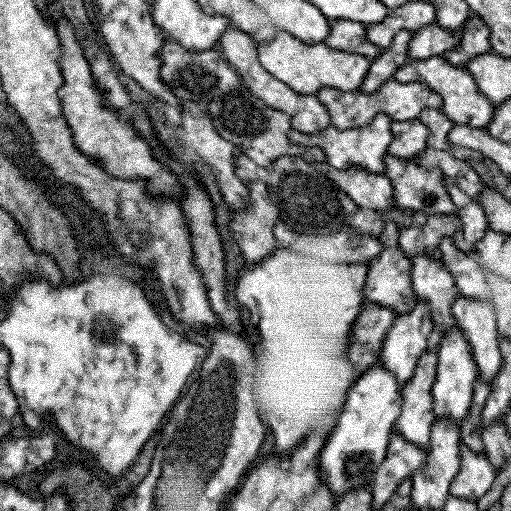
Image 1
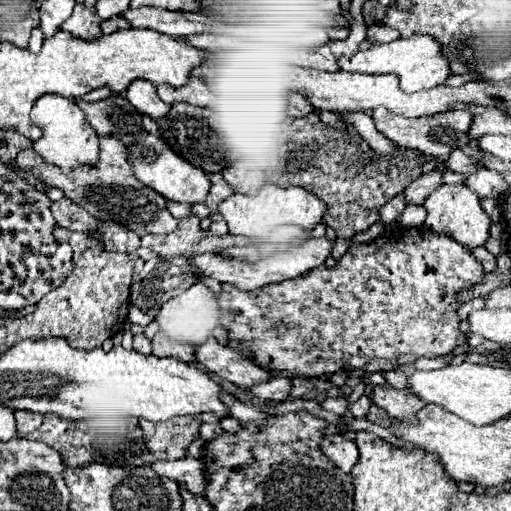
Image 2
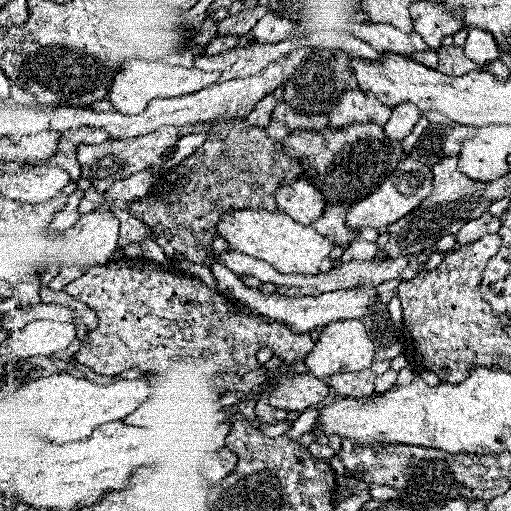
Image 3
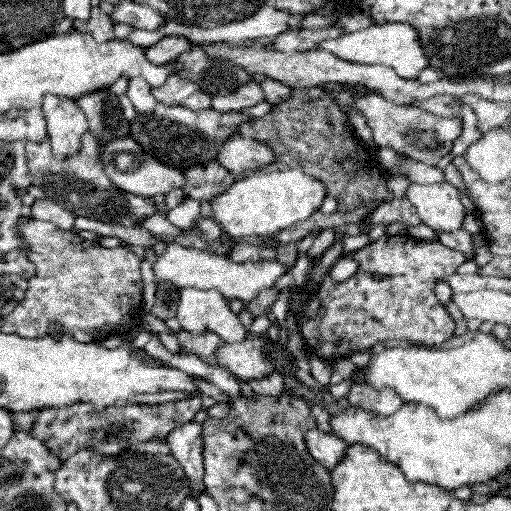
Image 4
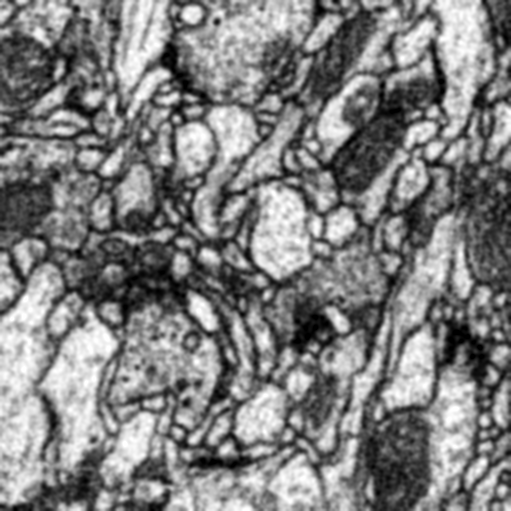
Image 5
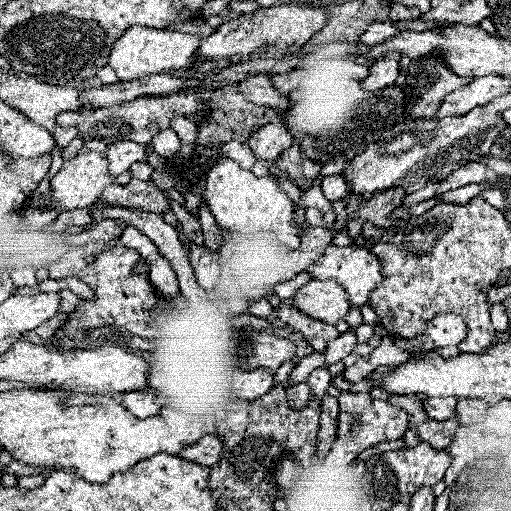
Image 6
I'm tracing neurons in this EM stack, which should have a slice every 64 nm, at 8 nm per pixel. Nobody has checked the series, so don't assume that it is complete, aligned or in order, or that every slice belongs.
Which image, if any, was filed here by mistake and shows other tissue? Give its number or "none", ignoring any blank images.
1

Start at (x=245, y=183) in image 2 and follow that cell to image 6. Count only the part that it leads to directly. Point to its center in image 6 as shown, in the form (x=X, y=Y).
(x=268, y=142)

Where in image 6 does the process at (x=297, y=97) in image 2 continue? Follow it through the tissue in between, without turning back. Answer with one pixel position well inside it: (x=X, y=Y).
(x=259, y=91)

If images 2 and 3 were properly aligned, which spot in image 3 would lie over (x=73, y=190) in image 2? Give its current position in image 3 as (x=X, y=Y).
(x=476, y=208)

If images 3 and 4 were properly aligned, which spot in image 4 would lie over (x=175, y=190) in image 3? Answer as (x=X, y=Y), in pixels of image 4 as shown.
(x=366, y=164)

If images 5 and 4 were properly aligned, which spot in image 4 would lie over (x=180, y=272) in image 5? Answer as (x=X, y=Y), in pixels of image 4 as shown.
(x=304, y=302)

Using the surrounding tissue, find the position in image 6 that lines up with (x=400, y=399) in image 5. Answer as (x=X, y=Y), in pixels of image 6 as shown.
(x=115, y=56)

